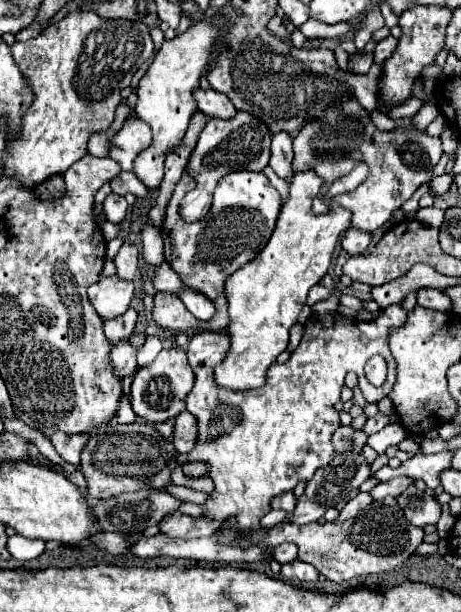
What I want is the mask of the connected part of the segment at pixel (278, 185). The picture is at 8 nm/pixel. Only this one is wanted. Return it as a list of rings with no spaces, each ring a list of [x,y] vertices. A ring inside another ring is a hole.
[[[267,165],[262,172],[267,176],[273,187],[279,191],[282,198],[282,205],[284,205],[289,195],[289,183],[286,180],[279,178],[269,165]]]

